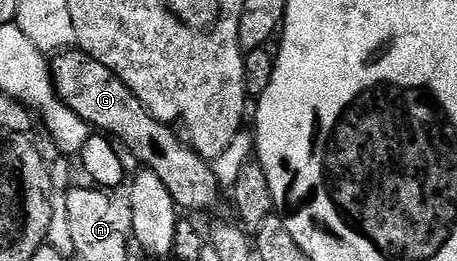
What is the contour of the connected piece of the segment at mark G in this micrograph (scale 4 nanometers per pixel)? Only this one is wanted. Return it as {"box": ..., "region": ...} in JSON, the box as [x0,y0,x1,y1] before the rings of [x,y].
{"box":[51,47,223,210],"region":[[[70,47],[58,52],[52,58],[51,72],[53,86],[61,102],[68,109],[75,111],[94,130],[108,135],[118,146],[131,151],[141,161],[144,168],[155,171],[155,175],[159,175],[159,179],[163,179],[163,185],[171,191],[178,210],[209,209],[216,203],[217,196],[223,193],[223,189],[217,184],[217,177],[213,174],[210,162],[201,157],[196,149],[184,145],[177,138],[172,124],[151,116],[147,107],[143,107],[143,103],[139,103],[139,99],[133,94],[131,87],[127,87],[127,83],[123,83],[123,79],[119,79],[119,75],[115,75],[107,67],[103,67],[103,63],[99,63],[99,59],[87,55],[80,47]]]}

